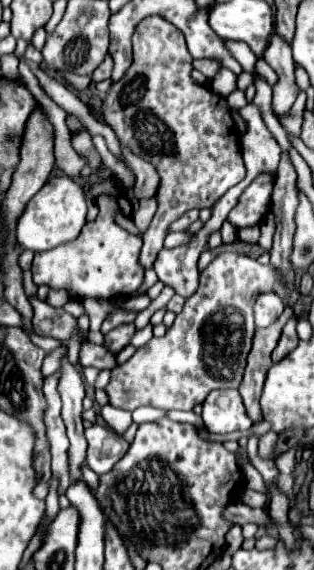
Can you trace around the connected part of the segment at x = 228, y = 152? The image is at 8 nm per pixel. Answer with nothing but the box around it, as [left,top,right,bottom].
[102,16,244,268]

